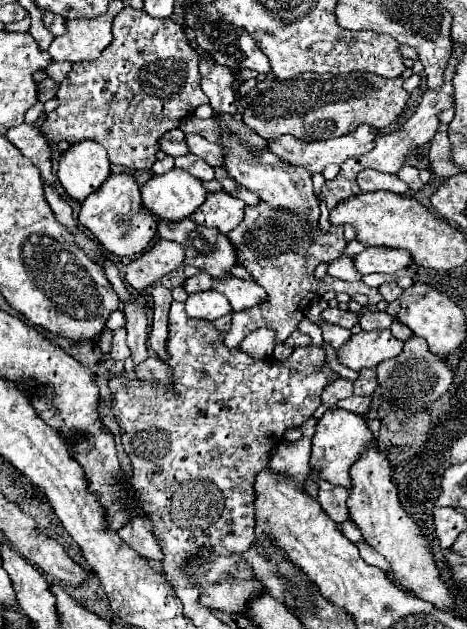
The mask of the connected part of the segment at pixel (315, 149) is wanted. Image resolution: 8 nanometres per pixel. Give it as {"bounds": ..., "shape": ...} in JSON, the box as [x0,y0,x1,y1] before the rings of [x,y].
{"bounds":[270,125,380,173],"shape":[[[360,125],[354,133],[344,135],[344,137],[336,137],[328,139],[328,141],[316,141],[316,143],[302,143],[302,141],[294,141],[294,137],[280,137],[278,141],[270,141],[270,149],[272,153],[276,153],[278,157],[282,157],[284,161],[292,163],[292,165],[302,165],[304,169],[308,169],[310,173],[322,173],[326,165],[336,163],[342,165],[352,157],[358,157],[372,151],[374,149],[374,139],[380,135],[380,131],[376,127],[370,125]]]}

